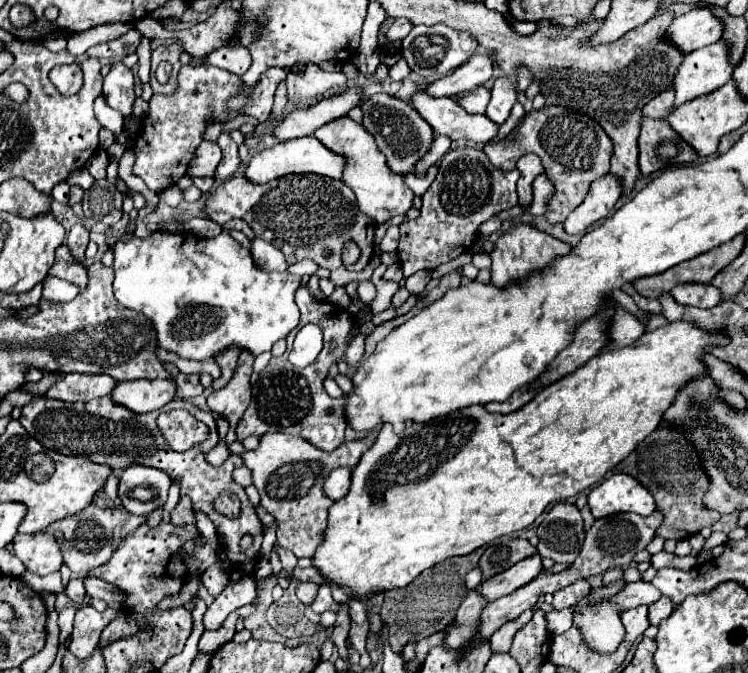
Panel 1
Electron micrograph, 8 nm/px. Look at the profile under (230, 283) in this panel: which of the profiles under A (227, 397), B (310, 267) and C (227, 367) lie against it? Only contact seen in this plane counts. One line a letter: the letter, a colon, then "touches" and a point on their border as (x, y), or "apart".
A: touches (249, 351)
B: touches (293, 274)
C: touches (235, 344)

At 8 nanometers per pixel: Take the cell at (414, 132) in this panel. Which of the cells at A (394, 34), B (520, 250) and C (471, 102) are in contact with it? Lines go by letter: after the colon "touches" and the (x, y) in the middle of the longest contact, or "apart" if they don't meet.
A: apart
B: apart
C: apart

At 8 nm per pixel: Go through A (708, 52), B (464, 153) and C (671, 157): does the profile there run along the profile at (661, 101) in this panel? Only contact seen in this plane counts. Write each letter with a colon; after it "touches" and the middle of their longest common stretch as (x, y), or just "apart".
A: touches (674, 98)
B: apart
C: touches (654, 118)

